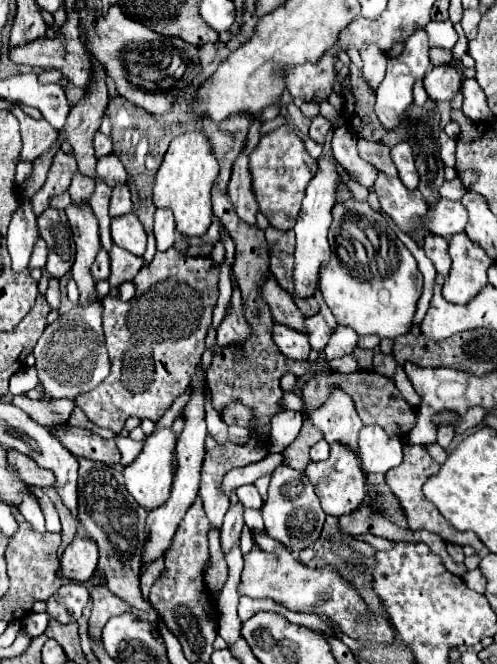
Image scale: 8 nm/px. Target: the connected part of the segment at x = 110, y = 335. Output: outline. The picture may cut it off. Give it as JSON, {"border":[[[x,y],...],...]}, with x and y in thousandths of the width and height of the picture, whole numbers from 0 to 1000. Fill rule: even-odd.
{"border":[[[340,373],[336,380],[316,380],[308,395],[292,398],[280,407],[280,413],[268,419],[276,443],[264,449],[264,455],[243,455],[235,446],[211,446],[203,452],[207,497],[211,497],[217,535],[223,539],[223,563],[195,584],[151,599],[151,608],[175,623],[175,630],[187,639],[223,645],[235,654],[243,651],[260,627],[272,627],[280,633],[300,630],[316,636],[340,617],[348,602],[376,587],[392,551],[412,527],[412,503],[425,488],[429,464],[437,455],[437,410],[425,410],[425,398],[429,392],[421,386],[392,389],[364,383],[352,373]],[[256,533],[272,533],[276,542],[284,542],[284,533],[292,533],[292,554],[284,557],[284,545],[264,545],[264,536]]]}

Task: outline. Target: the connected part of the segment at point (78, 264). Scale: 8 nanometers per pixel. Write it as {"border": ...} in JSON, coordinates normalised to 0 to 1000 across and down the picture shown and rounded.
{"border":[[[143,304],[135,313],[131,313],[131,322],[139,328],[139,337],[147,343],[147,361],[151,361],[151,370],[155,370],[155,389],[151,389],[151,398],[147,398],[147,422],[155,425],[159,431],[159,455],[175,455],[175,449],[191,446],[195,449],[195,440],[191,440],[191,425],[183,419],[183,398],[195,386],[195,380],[203,377],[203,364],[199,364],[199,334],[183,316],[183,310],[175,307],[151,307]]]}

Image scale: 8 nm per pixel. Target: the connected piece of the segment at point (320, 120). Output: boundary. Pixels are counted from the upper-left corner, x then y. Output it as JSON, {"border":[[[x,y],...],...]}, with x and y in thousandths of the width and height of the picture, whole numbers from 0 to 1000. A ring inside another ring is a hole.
{"border":[[[638,172],[638,175],[634,175],[630,181],[626,181],[626,193],[622,193],[622,205],[626,205],[626,208],[630,208],[634,214],[650,217],[662,199],[666,199],[666,184],[662,184],[658,178],[650,178],[646,172]]]}

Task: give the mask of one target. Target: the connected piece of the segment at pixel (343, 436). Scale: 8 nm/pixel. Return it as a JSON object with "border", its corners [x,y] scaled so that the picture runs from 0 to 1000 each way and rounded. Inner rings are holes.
{"border":[[[670,581],[650,611],[618,617],[610,623],[638,648],[650,651],[658,666],[682,663],[718,681],[718,654],[730,636],[722,633],[722,623],[714,620],[714,608],[706,596],[698,596],[690,584]]]}

